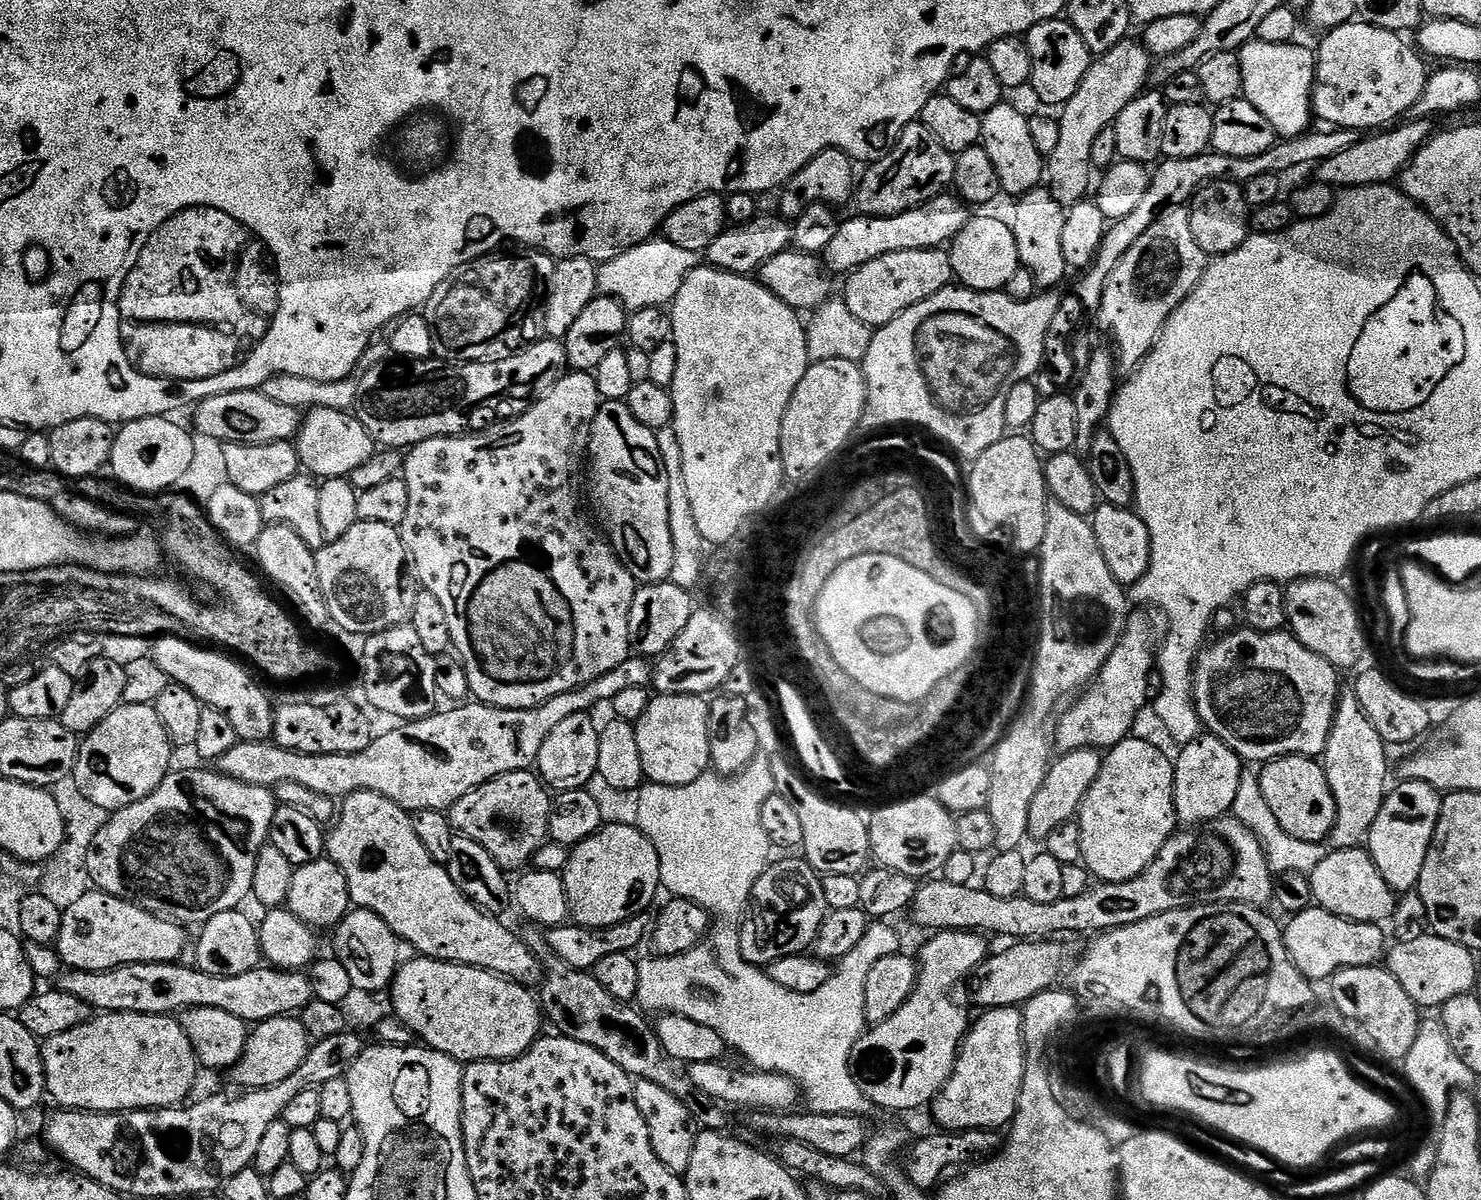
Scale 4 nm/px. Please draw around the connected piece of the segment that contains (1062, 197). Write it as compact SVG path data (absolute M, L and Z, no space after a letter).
M1125 38L1110 51L1099 53L1093 59L1086 78L1082 78L1082 86L1078 86L1074 98L1070 98L1070 102L1066 102L1059 109L1058 146L1054 149L1054 154L1050 154L1046 158L1046 176L1049 181L1052 179L1050 191L1054 194L1054 198L1066 210L1085 199L1093 187L1094 176L1092 180L1092 175L1094 175L1094 169L1090 158L1090 149L1094 146L1094 138L1098 138L1098 134L1102 134L1102 130L1111 128L1113 122L1118 118L1118 114L1122 110L1126 110L1126 106L1130 106L1132 99L1149 87L1148 76L1150 80L1154 72L1154 58L1139 39L1132 39Z

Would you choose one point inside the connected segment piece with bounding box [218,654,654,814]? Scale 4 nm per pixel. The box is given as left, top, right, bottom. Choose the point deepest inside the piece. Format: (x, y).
(430, 764)

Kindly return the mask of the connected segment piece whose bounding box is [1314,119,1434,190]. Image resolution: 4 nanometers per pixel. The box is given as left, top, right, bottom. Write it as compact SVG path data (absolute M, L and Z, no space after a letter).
M1413 120L1397 123L1387 130L1377 131L1375 134L1365 135L1354 146L1342 150L1342 154L1334 154L1334 158L1326 158L1321 164L1315 165L1315 179L1322 184L1330 184L1337 190L1346 188L1361 188L1362 186L1374 186L1375 184L1392 184L1399 177L1400 173L1407 168L1412 159L1416 157L1416 152L1427 140L1434 135L1432 120Z

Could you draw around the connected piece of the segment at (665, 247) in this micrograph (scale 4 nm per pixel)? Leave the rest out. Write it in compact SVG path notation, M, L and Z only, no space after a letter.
M663 238L644 240L638 246L618 254L618 258L603 261L597 267L597 293L614 298L632 312L643 308L664 308L676 299L682 282L695 268L701 267L701 253L682 250Z

